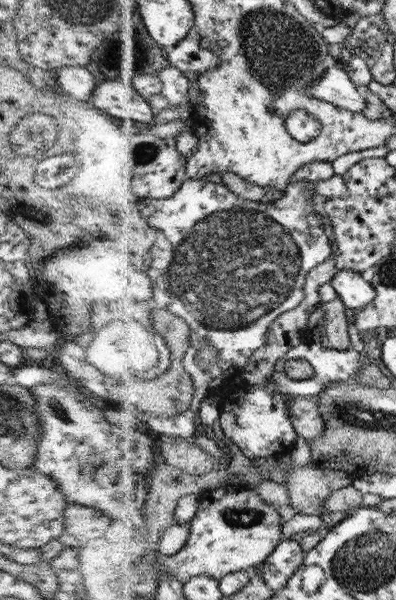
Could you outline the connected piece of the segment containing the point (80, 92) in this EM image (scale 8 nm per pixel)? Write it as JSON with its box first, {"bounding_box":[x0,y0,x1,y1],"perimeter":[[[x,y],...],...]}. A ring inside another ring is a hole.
{"bounding_box":[54,66,98,99],"perimeter":[[[64,66],[54,72],[60,87],[76,99],[91,99],[98,81],[86,66]]]}

